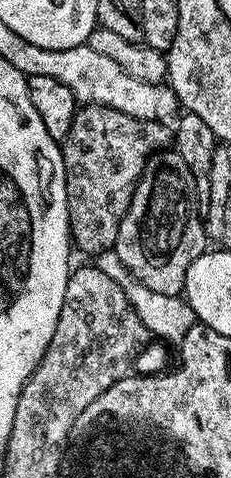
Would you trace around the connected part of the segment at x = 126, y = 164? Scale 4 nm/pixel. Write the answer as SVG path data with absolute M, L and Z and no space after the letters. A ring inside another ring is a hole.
M84 105L76 109L69 136L61 144L67 173L67 211L76 251L98 256L115 249L121 220L133 200L141 172L151 156L172 145L170 125L137 120L109 106Z

